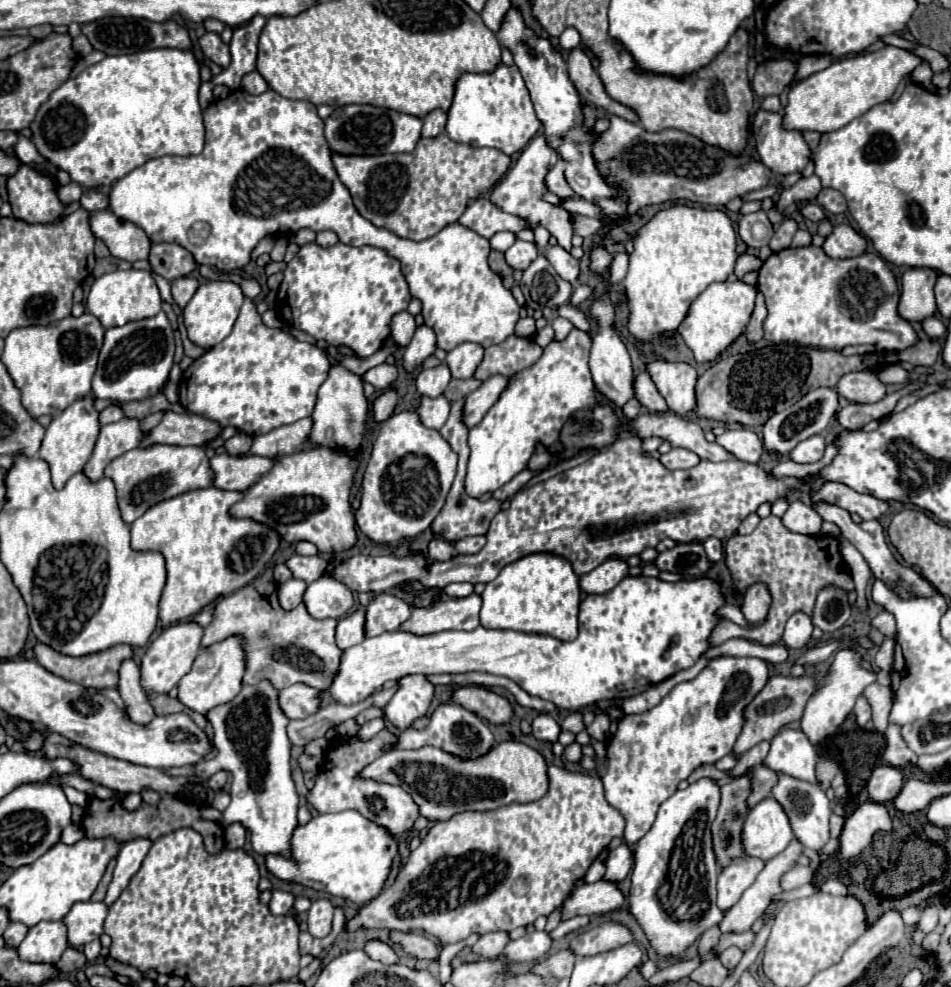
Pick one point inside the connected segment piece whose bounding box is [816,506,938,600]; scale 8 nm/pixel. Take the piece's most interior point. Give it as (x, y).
(868, 537)

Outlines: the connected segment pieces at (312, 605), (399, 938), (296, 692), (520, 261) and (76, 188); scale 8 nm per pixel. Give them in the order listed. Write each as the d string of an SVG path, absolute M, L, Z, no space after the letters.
M322 576L308 584L304 604L312 618L342 618L352 608L354 596L340 580Z
M390 930L390 944L400 944L404 948L404 952L414 956L414 958L434 960L438 956L436 944L432 940L428 940L426 936L422 936L422 934Z
M302 684L282 688L282 690L278 690L280 710L290 720L306 718L306 714L314 714L318 710L318 702L314 702L314 694L318 694L318 690L314 690L310 686L302 686Z
M516 240L516 242L504 252L504 256L506 256L508 266L512 266L514 270L526 270L526 268L534 262L534 258L538 256L538 250L536 250L536 246L530 244L530 242Z
M71 182L68 185L61 187L62 188L58 190L58 197L63 204L68 205L80 200L83 193L83 189L80 185L76 184L75 182Z

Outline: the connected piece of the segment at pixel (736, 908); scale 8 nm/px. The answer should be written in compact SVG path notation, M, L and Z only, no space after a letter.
M790 842L790 846L766 862L766 868L758 874L756 882L742 894L738 904L734 904L720 922L722 932L746 932L750 926L764 914L764 910L770 906L770 900L774 894L782 892L780 878L786 874L798 856L802 854L802 846L798 842Z

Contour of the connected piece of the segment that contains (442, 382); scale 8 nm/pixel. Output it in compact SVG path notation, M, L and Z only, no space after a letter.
M440 364L436 368L428 368L428 370L422 370L416 378L416 388L422 396L428 396L428 398L438 398L448 382L450 382L450 370L446 364Z

